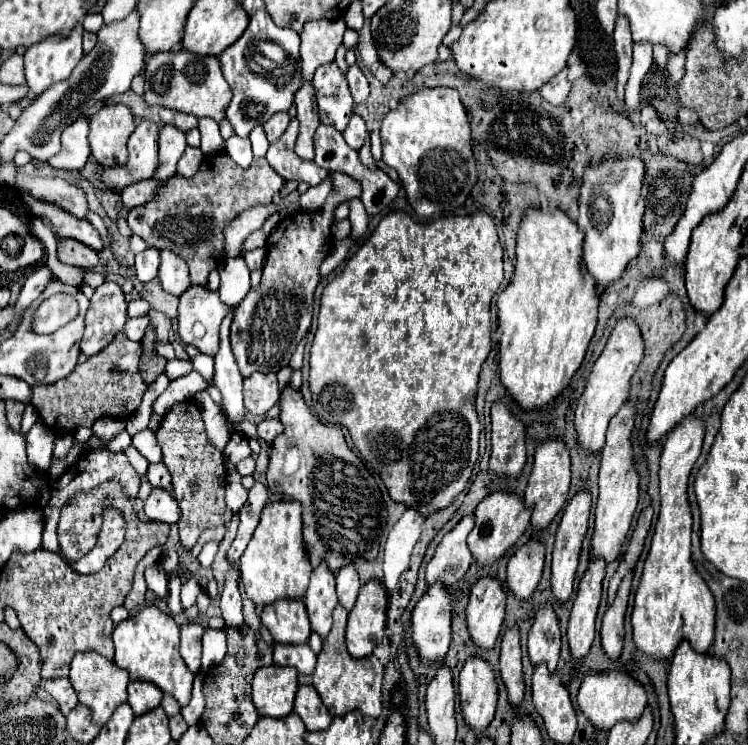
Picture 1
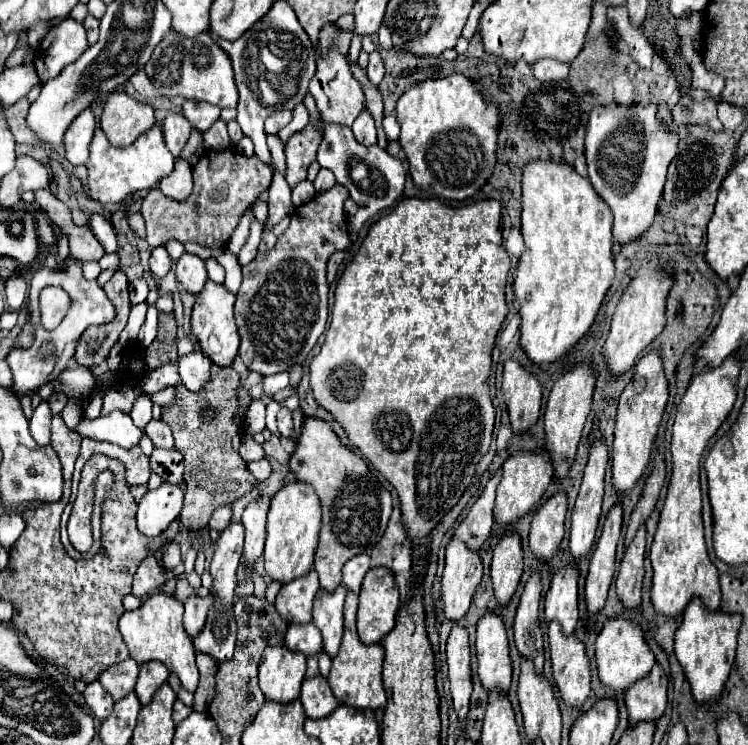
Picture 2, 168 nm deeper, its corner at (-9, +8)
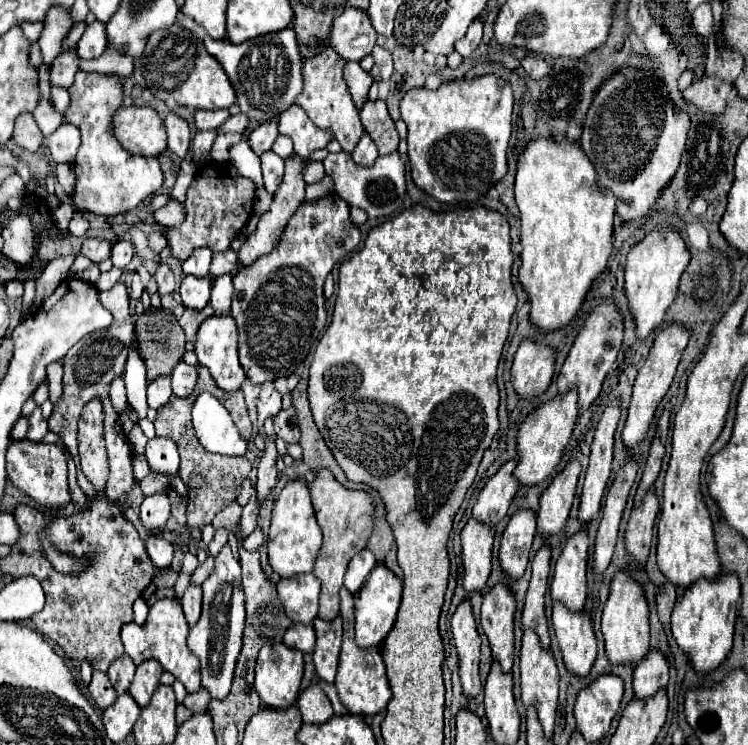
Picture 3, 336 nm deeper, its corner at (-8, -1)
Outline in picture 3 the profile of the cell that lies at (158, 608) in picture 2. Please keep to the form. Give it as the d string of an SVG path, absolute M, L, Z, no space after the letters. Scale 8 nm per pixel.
M158 599L150 605L148 619L144 625L126 623L122 627L122 643L126 655L136 663L144 663L148 659L156 659L166 671L170 671L180 683L184 683L188 693L196 693L200 689L200 663L198 657L192 655L186 647L188 637L188 623L184 619L182 607L176 599Z

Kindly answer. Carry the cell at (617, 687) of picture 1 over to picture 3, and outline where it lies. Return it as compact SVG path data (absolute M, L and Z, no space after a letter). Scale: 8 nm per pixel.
M618 573L612 581L610 597L606 601L604 613L602 613L602 635L604 635L604 647L608 661L624 667L636 667L650 651L650 625L648 625L648 605L644 599L642 587L630 579L626 573Z

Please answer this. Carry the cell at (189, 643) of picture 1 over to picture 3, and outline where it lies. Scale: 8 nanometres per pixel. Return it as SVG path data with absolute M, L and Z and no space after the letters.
M190 585L182 597L182 609L186 615L186 621L190 627L194 627L200 619L200 607L202 607L202 589Z

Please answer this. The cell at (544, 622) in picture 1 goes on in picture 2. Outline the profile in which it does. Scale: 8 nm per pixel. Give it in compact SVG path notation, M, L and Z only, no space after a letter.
M575 564L563 566L553 574L551 588L545 596L547 622L557 620L565 634L573 634L579 620L579 570Z

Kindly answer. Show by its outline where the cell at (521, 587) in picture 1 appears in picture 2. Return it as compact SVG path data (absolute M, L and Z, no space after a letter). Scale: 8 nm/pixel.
M557 490L545 504L537 508L531 522L529 546L539 560L547 562L557 552L559 542L563 540L565 534L563 530L565 514L567 514L567 494L563 490Z

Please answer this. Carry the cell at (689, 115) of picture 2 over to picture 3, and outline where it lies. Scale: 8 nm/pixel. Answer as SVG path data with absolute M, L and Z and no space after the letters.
M702 77L700 81L692 83L688 89L682 91L682 97L692 103L696 109L718 115L726 109L726 97L730 93L732 85L722 83L716 77Z

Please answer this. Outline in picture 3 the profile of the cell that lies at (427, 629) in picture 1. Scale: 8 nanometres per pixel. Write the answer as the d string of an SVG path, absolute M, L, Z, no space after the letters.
M474 519L466 523L460 535L462 545L462 587L466 591L466 599L470 593L480 591L490 575L490 557L492 557L492 543L494 543L494 529L482 525Z

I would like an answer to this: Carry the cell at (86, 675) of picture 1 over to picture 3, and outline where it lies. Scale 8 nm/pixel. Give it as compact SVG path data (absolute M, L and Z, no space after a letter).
M122 655L120 659L116 659L110 669L108 669L108 679L114 687L114 691L118 695L122 693L128 693L128 687L134 679L134 673L136 673L136 665L132 663L132 659L128 655Z

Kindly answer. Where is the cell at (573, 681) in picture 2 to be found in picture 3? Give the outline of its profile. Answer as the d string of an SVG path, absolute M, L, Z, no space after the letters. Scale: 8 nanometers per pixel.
M554 603L552 625L566 669L574 677L584 679L596 659L596 637L590 619L584 611L570 613L562 603Z

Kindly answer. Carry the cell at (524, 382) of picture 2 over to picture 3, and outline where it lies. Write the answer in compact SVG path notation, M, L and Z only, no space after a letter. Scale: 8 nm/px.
M524 341L512 361L510 381L520 399L542 395L554 373L554 353L544 345Z

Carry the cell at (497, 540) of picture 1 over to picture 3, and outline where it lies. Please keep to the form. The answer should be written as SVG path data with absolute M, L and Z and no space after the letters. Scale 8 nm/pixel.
M568 393L564 397L556 397L542 407L538 407L526 421L520 425L518 431L518 465L514 469L514 477L520 481L520 487L532 487L548 479L554 473L556 465L560 463L562 451L572 435L576 423L576 393Z

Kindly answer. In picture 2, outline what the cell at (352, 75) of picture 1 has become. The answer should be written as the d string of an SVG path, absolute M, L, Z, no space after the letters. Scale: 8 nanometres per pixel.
M375 50L369 54L369 66L367 66L367 76L373 84L379 84L385 76L385 62L381 58L381 54Z

